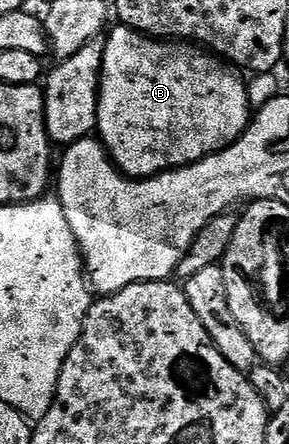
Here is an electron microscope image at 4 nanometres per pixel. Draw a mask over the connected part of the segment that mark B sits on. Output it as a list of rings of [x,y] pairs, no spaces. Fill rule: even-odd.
[[[116,24],[111,27],[107,31],[106,37],[103,39],[104,43],[104,59],[102,60],[102,68],[100,69],[100,99],[98,100],[98,104],[96,105],[96,128],[95,133],[98,135],[98,141],[101,145],[104,146],[105,153],[108,154],[109,158],[111,158],[113,164],[116,165],[117,169],[121,171],[127,178],[153,178],[156,174],[165,174],[168,170],[174,170],[177,166],[188,166],[192,162],[197,162],[198,160],[202,160],[206,156],[210,156],[211,154],[217,154],[219,150],[224,150],[229,146],[231,142],[236,141],[237,138],[240,137],[240,133],[242,133],[246,127],[248,127],[249,121],[254,113],[254,107],[251,102],[248,101],[248,87],[246,85],[245,79],[240,79],[241,75],[237,73],[235,69],[227,61],[221,60],[217,55],[209,52],[207,49],[201,48],[196,44],[189,44],[184,40],[161,40],[159,38],[153,38],[149,35],[142,34],[138,30],[132,30],[129,26],[123,24]]]

